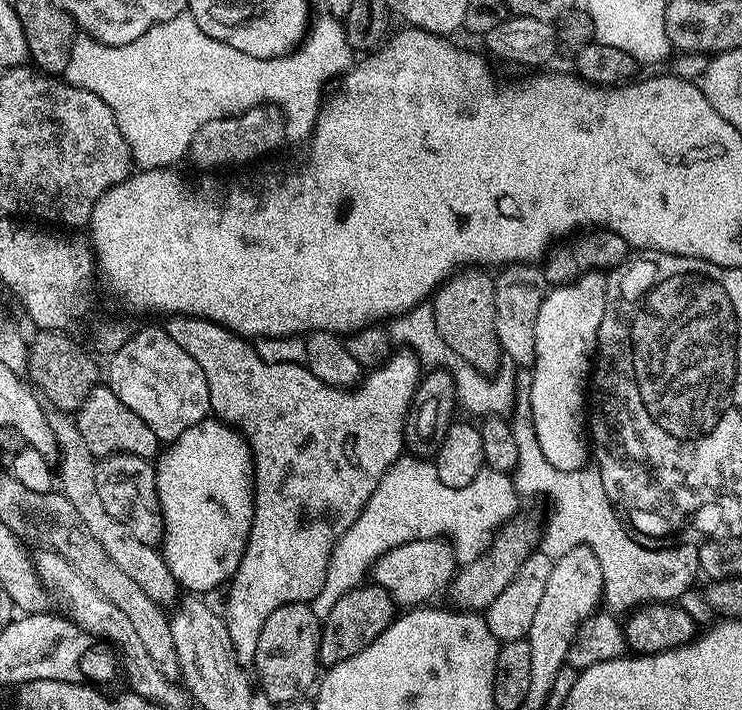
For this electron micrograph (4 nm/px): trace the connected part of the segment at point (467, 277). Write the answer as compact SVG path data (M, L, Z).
M469 266L463 270L457 271L448 277L439 288L436 289L431 297L430 303L434 310L434 322L438 326L438 334L446 346L456 355L457 361L469 364L474 370L492 374L492 371L499 366L502 361L500 343L498 342L498 326L494 326L494 290L496 282L493 273L480 266Z

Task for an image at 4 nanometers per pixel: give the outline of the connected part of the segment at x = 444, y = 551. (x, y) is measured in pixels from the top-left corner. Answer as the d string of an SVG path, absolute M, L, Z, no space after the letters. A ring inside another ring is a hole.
M437 538L415 540L382 554L372 565L370 576L379 588L390 594L397 606L424 606L431 601L428 600L431 596L447 589L457 571L456 551L447 539Z

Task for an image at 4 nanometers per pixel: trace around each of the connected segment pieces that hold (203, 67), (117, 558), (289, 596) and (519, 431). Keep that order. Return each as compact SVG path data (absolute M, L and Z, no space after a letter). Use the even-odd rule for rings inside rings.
M321 10L317 16L315 13L311 17L310 27L299 47L286 56L275 56L274 58L254 58L250 54L242 54L242 50L234 50L234 46L226 46L226 42L218 42L218 38L210 38L210 34L206 34L206 30L202 30L202 26L198 26L198 22L194 22L191 14L185 14L170 18L158 26L146 30L146 34L142 34L142 38L129 44L100 44L87 34L77 35L74 46L70 50L70 62L62 76L74 86L78 86L82 90L90 90L90 94L98 94L98 98L102 98L102 102L106 102L106 106L110 106L110 110L114 114L114 122L118 124L118 130L132 155L133 165L137 169L143 170L145 168L170 168L179 165L179 160L188 156L188 147L192 145L194 134L198 134L198 130L202 130L202 126L206 126L206 122L214 122L223 116L240 116L246 110L256 108L259 104L271 104L272 107L280 109L284 113L287 135L289 137L297 136L300 142L307 141L316 126L320 106L326 99L326 89L333 81L343 76L353 63L354 53L344 33L344 21L341 17L335 16L327 10Z
M59 410L48 412L50 430L54 430L54 438L58 449L58 490L68 499L70 506L78 510L78 518L94 534L95 540L102 545L102 550L114 558L114 562L120 569L128 575L142 590L146 590L146 595L161 606L172 606L177 603L178 585L170 574L170 570L164 561L164 553L159 547L138 542L122 522L110 518L106 514L106 506L102 506L102 497L98 495L98 482L96 481L96 461L97 457L86 450L82 434L78 430L75 419L69 413ZM60 464L60 468L59 468Z
M175 314L167 317L166 331L198 366L202 366L202 374L206 374L206 386L210 386L211 415L215 419L223 420L225 424L232 425L244 438L244 442L250 446L252 451L252 475L254 477L254 518L250 526L250 534L244 542L244 553L238 562L238 570L232 575L230 583L226 588L227 604L225 606L224 625L230 634L230 642L236 651L238 662L245 666L256 663L256 651L258 650L258 638L262 634L262 626L266 626L266 618L278 610L278 606L287 604L302 604L310 602L322 590L322 582L326 582L326 566L330 562L330 554L334 550L336 540L350 526L354 526L356 519L362 514L366 502L374 494L374 490L382 482L386 470L405 451L404 427L408 412L412 408L412 399L420 385L422 365L413 352L407 350L393 351L388 361L378 368L373 368L361 379L360 383L351 388L335 388L310 374L310 370L304 364L271 364L262 362L255 347L245 337L236 335L221 324L215 324L209 320L203 320L197 316L178 316Z
M519 367L516 371L516 401L510 418L518 449L518 462L512 477L517 495L523 499L524 497L546 496L552 504L546 528L543 527L540 532L538 548L554 561L580 545L595 549L598 540L593 534L599 534L604 528L604 522L610 522L608 516L613 506L606 495L606 486L602 486L602 478L595 467L585 466L578 471L558 471L545 460L534 431L533 410L531 409L532 385L531 367Z

